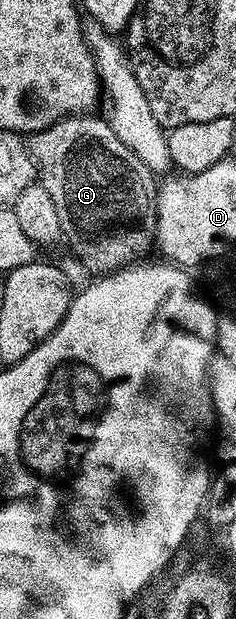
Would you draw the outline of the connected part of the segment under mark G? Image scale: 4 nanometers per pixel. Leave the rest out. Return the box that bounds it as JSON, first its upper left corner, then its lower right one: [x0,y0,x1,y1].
[27,114,158,274]

